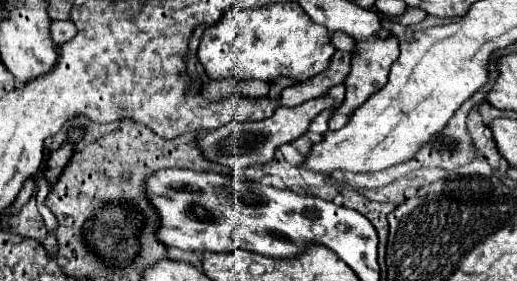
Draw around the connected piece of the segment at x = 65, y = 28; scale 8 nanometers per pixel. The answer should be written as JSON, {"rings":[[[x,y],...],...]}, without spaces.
{"rings":[[[52,21],[50,37],[52,37],[52,43],[54,43],[56,47],[64,45],[64,43],[70,41],[74,35],[76,35],[76,25],[74,25],[72,21]]]}

